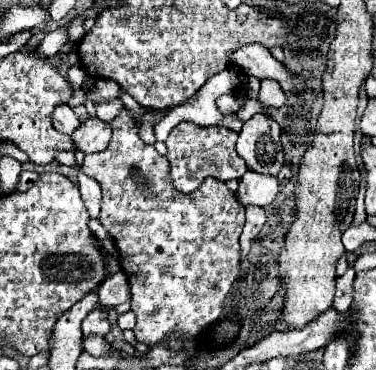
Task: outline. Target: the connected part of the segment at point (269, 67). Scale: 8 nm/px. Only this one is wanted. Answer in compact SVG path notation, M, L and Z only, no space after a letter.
M250 43L250 45L242 45L240 49L236 49L234 53L230 53L230 63L240 67L246 75L254 75L258 79L270 77L276 79L280 83L280 87L290 93L290 91L300 91L304 89L304 85L300 81L296 81L280 61L276 61L270 51L260 45L260 43Z

